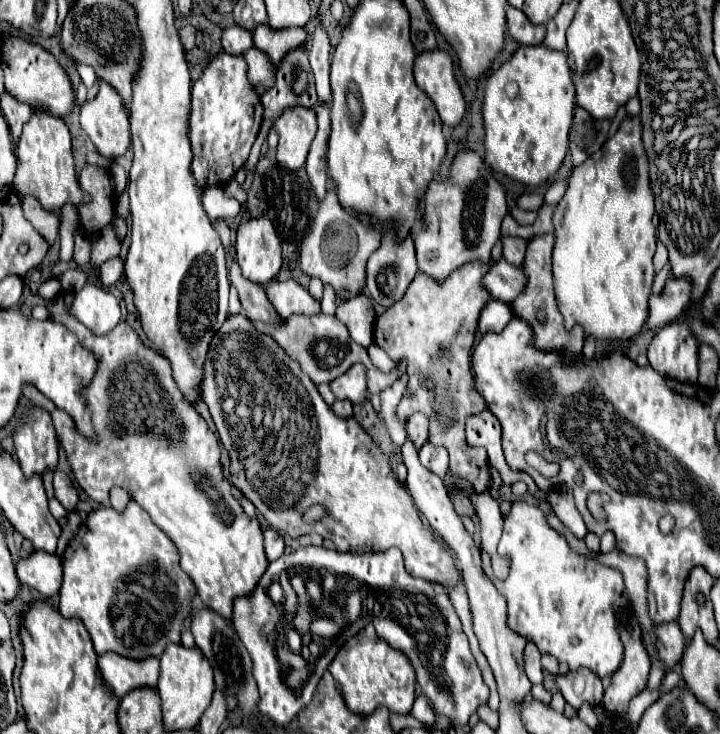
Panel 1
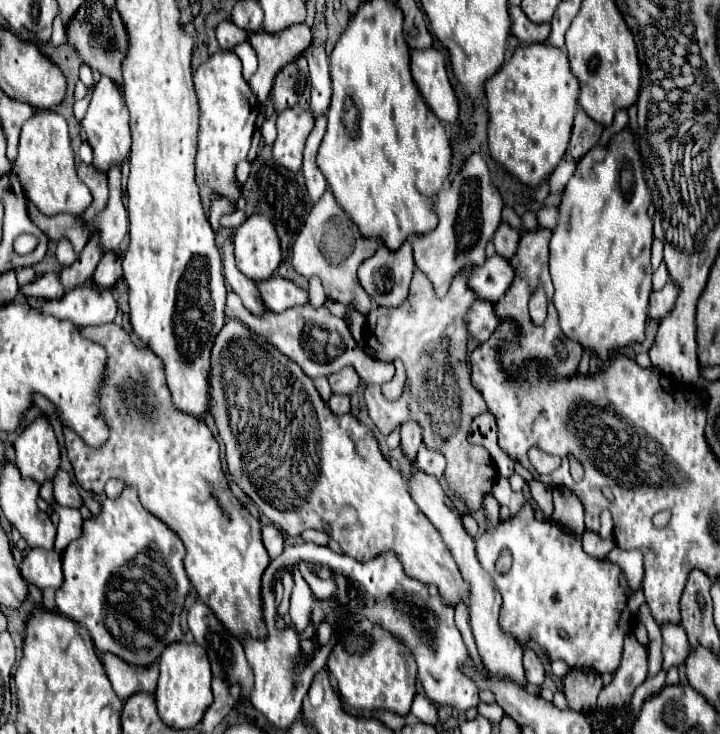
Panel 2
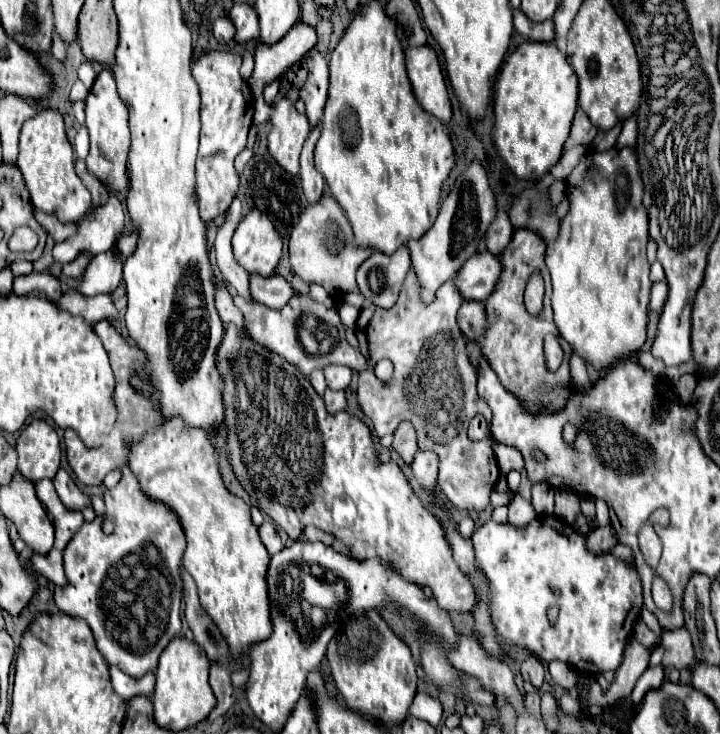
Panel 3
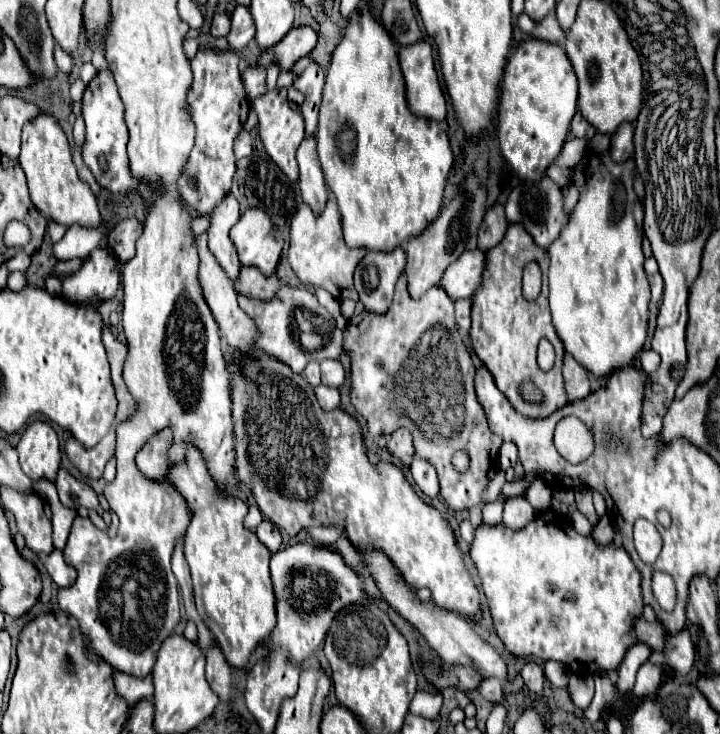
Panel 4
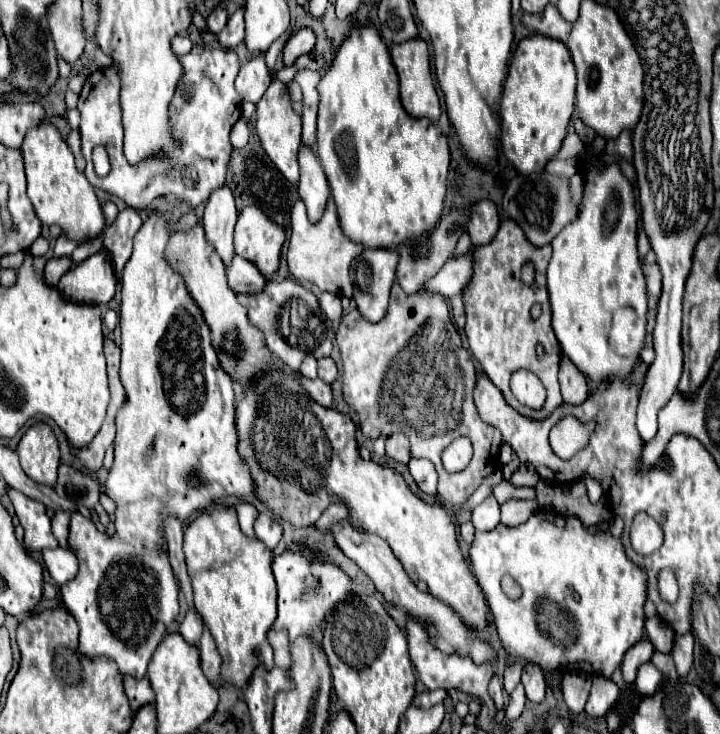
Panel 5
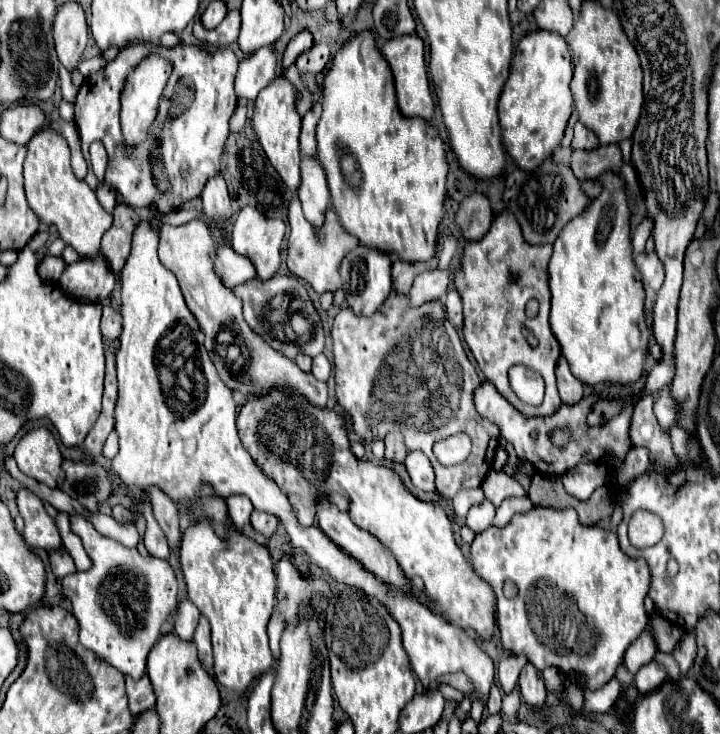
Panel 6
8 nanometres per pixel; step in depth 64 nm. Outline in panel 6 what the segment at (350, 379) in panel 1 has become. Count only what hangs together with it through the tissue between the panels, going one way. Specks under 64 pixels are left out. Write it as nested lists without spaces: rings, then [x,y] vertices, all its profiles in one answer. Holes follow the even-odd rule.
[[[324,354],[314,356],[314,358],[312,358],[312,376],[314,376],[316,380],[326,382],[326,380],[330,378],[330,374],[332,374],[332,362],[330,362]]]

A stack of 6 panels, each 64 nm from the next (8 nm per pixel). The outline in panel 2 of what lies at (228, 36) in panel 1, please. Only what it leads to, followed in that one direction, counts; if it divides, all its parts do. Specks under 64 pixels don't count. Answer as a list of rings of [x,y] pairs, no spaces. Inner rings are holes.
[[[228,20],[220,22],[216,26],[216,38],[218,38],[218,44],[222,50],[232,50],[236,44],[246,40],[244,32],[240,32],[240,28],[236,28],[236,24],[232,24]]]

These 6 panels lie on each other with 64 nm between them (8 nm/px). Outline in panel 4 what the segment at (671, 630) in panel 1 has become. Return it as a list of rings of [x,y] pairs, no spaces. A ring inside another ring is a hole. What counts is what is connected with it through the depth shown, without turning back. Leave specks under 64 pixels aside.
[[[688,630],[668,636],[668,648],[664,650],[668,664],[682,676],[686,676],[694,664],[694,644]]]

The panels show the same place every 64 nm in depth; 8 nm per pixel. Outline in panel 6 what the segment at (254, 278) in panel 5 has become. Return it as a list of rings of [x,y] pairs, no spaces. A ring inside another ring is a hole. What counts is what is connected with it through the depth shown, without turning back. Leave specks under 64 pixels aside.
[[[230,245],[217,247],[214,270],[228,288],[234,288],[234,284],[256,278],[252,262],[248,262],[244,256],[234,252]]]

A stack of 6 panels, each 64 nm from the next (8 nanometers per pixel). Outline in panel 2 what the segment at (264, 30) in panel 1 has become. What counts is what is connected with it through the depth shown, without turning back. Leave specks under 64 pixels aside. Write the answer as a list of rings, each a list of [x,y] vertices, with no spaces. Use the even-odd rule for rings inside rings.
[[[308,24],[286,28],[286,32],[280,32],[280,36],[268,36],[266,32],[256,32],[256,36],[252,36],[252,48],[258,56],[258,70],[252,76],[250,88],[260,102],[264,102],[270,94],[276,74],[304,54],[310,44],[312,32]]]

